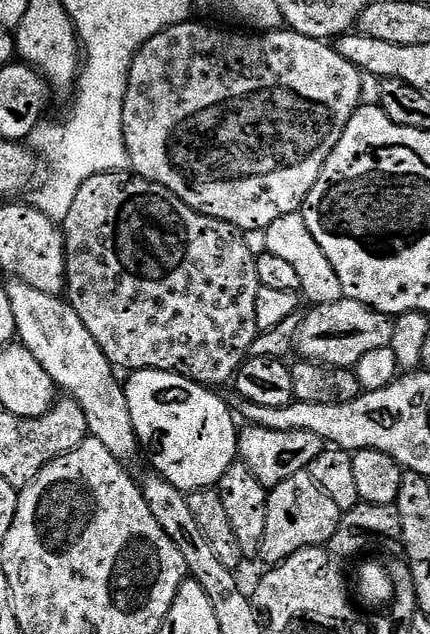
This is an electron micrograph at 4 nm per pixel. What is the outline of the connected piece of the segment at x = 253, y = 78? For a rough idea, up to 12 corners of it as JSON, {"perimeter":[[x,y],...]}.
{"perimeter":[[291,28],[163,30],[128,165],[263,232],[297,213],[361,71]]}

